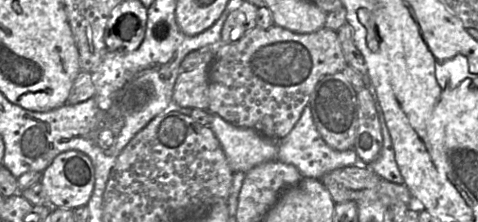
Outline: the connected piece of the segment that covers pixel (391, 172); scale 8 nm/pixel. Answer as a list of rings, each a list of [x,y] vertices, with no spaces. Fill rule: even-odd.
[[[373,88],[370,89],[370,93],[373,97],[374,105],[380,122],[383,146],[378,158],[369,165],[365,166],[367,166],[374,173],[389,182],[395,184],[404,184],[404,179],[395,160],[395,152],[393,149],[392,140],[386,125],[383,111],[381,109],[379,101],[377,101],[377,95]]]

